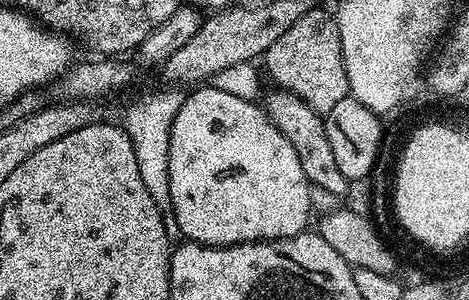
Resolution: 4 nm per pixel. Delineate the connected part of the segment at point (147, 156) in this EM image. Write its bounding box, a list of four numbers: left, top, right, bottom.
[123,88,185,240]

